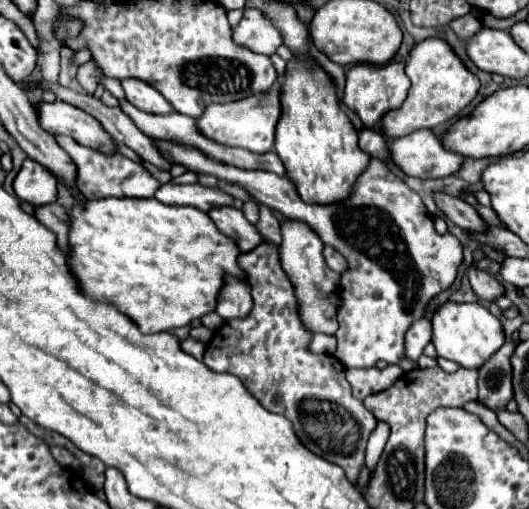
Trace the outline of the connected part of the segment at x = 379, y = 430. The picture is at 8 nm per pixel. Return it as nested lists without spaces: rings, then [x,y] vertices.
[[[378,422],[376,430],[370,434],[368,438],[368,450],[366,450],[366,464],[370,468],[370,472],[374,472],[374,466],[384,450],[384,444],[388,440],[388,434],[390,434],[390,426],[386,422]]]

